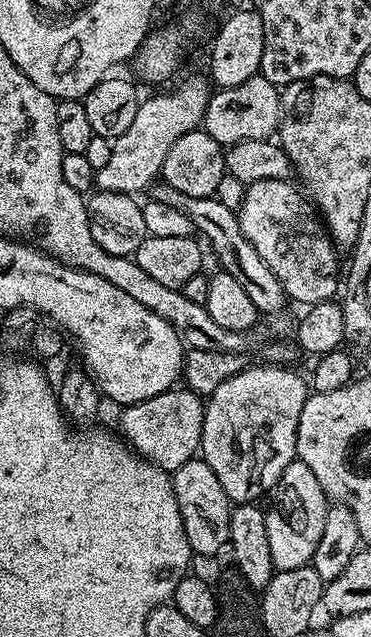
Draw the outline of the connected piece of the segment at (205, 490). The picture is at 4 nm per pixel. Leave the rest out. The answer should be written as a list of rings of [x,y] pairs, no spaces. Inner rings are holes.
[[[201,457],[184,461],[180,469],[173,471],[172,482],[176,505],[191,552],[195,555],[217,556],[218,550],[221,547],[223,550],[230,542],[232,504],[224,493],[224,485],[220,485],[216,473],[212,473],[212,465],[208,465]]]

